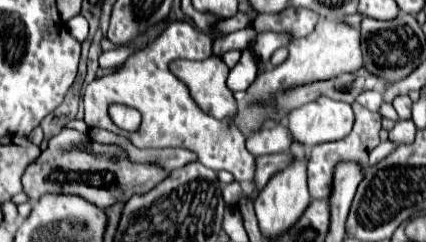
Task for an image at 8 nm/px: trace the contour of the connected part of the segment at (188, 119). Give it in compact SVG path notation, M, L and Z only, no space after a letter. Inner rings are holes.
M175 20L167 26L167 30L147 48L135 52L121 70L115 70L99 80L93 80L85 88L83 104L85 104L85 122L91 128L105 128L109 132L121 134L129 138L135 146L141 148L185 148L199 156L203 166L219 172L227 170L235 176L237 182L253 182L255 180L255 156L245 148L245 136L233 124L219 122L209 114L203 114L199 106L195 106L189 90L183 82L179 82L169 72L169 62L177 58L185 60L205 60L213 56L213 40L199 32L191 22ZM119 102L131 108L137 108L143 116L143 124L135 132L125 132L113 124L107 114L107 106Z

